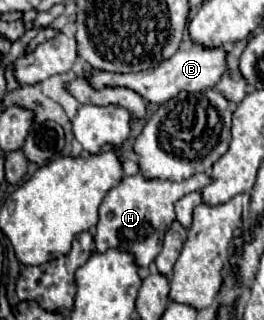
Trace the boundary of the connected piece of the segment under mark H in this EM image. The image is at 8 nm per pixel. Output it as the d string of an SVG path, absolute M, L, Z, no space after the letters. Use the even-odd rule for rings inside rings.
M140 173L132 177L124 177L116 187L108 191L100 205L100 219L94 229L94 251L104 253L108 249L122 249L134 255L134 263L140 269L146 269L156 255L160 253L160 241L168 229L168 225L176 219L174 203L192 193L204 189L212 179L206 173L198 173L186 181L148 181Z

